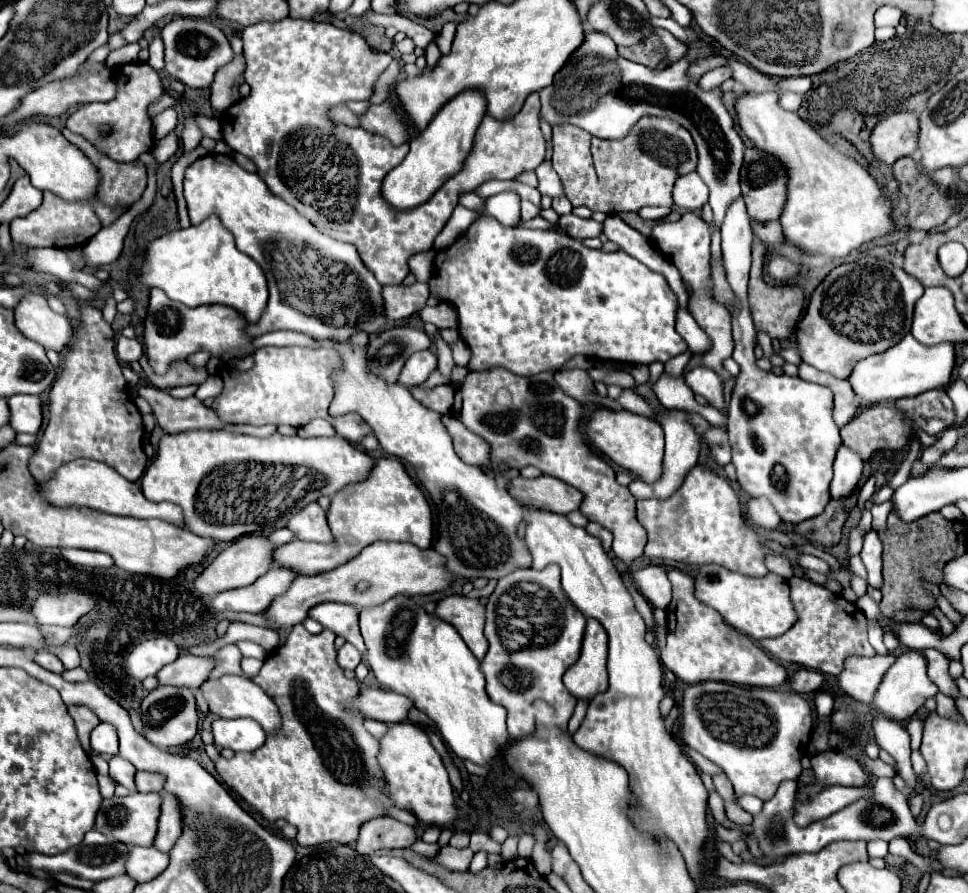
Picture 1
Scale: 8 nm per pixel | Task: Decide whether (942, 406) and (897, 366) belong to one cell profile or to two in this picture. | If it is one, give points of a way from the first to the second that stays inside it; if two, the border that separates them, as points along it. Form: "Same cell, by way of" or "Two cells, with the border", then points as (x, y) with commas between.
Two cells, with the border (860, 408), (892, 403), (899, 399), (919, 396), (924, 392), (935, 389), (946, 389)

